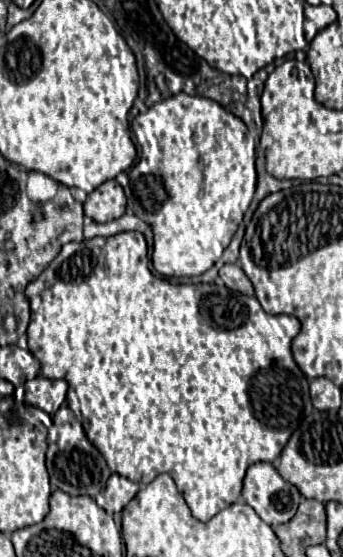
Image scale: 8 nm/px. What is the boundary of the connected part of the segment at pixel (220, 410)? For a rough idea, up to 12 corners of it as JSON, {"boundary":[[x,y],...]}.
{"boundary":[[149,271],[27,285],[29,351],[109,469],[195,519],[313,411],[301,329]]}

